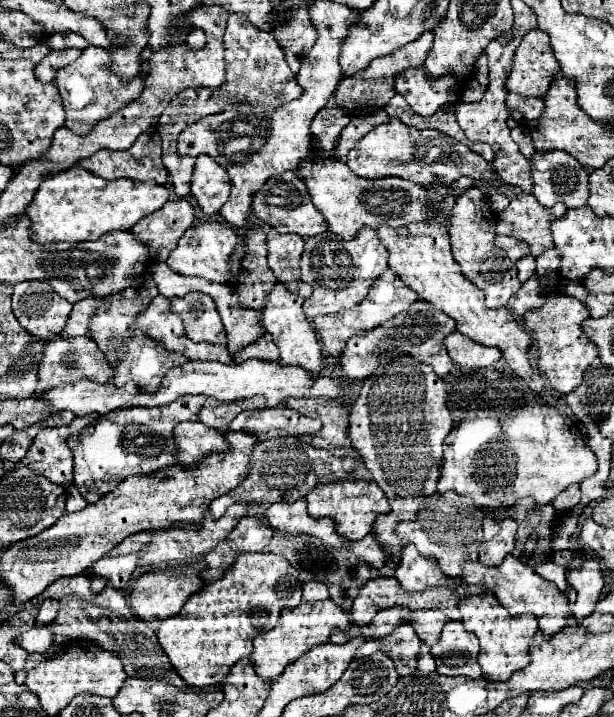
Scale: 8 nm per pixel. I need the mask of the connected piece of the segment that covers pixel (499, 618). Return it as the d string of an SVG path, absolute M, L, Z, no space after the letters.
M480 594L480 596L466 596L460 600L462 624L466 630L474 632L480 640L480 654L478 664L482 666L482 678L488 680L506 680L512 672L524 668L528 664L528 646L532 644L532 636L538 628L538 622L532 614L510 616L508 610L500 606L494 594Z

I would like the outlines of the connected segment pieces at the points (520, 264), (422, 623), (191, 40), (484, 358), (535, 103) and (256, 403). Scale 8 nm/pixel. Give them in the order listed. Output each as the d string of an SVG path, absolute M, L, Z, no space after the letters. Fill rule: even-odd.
M522 256L520 260L516 260L516 270L518 270L518 278L520 282L526 282L536 268L536 260L532 256Z
M419 609L411 613L412 628L420 636L420 640L428 646L434 646L434 642L440 638L444 622L448 622L448 618L444 618L442 612L438 610Z
M194 28L186 38L186 46L190 50L202 50L204 42L206 42L206 34L204 34L204 30L198 30L198 28Z
M452 332L446 338L446 350L452 356L452 360L460 366L468 366L472 370L478 368L486 368L496 364L502 358L502 352L494 346L482 346L474 340L470 340L468 336L460 334L460 332Z
M508 94L506 96L506 106L508 106L508 110L510 110L514 120L528 122L528 120L540 118L540 114L544 112L544 98Z
M262 396L246 398L246 400L234 400L234 402L220 402L216 398L208 398L202 412L200 412L200 422L212 428L222 428L222 424L230 424L242 410L248 408L264 408L266 400Z

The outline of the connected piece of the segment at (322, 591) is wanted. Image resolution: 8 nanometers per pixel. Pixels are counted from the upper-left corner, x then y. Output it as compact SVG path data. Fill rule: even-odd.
M306 582L304 584L304 600L306 602L316 602L328 598L328 586L324 582Z

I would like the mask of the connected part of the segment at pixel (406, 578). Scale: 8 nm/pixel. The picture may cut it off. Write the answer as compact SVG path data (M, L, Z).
M408 544L402 550L402 560L400 560L394 576L400 582L400 586L408 592L420 592L420 590L426 590L428 586L456 588L462 582L458 578L450 578L450 576L442 574L442 570L436 566L436 562L420 556L416 552L416 548L408 546Z

